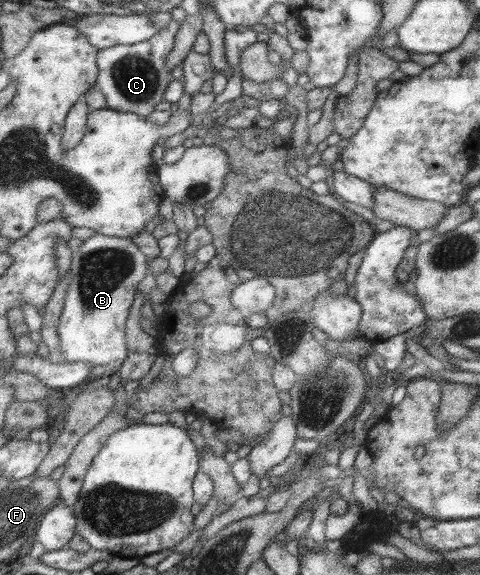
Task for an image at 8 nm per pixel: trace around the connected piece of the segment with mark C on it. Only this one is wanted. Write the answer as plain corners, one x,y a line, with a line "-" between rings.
171,20
165,29
145,41
97,50
98,73
94,87
103,94
107,109
129,112
145,118
164,100
165,87
171,79
170,70
165,68
165,57
173,49
174,36
179,26
179,22

